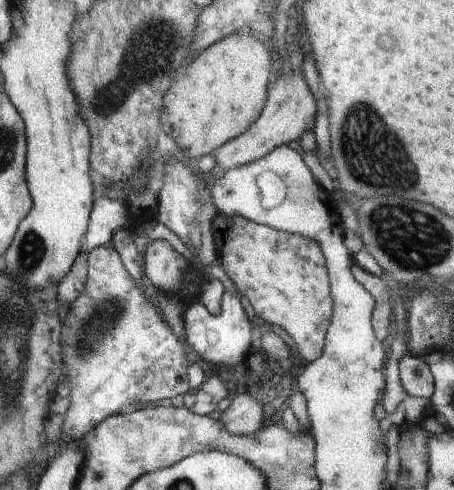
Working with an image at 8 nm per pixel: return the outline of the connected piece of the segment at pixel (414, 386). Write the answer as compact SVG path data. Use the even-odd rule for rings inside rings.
M406 354L400 358L400 380L406 393L410 396L430 399L434 392L433 377L420 356Z

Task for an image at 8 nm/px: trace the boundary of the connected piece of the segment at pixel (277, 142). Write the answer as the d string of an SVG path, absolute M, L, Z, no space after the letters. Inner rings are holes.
M285 64L278 72L275 87L267 91L267 99L260 116L250 125L250 128L217 148L216 164L224 172L264 158L275 148L301 138L304 130L314 130L314 118L317 113L316 99L310 92L303 75L294 74L288 67L288 64Z

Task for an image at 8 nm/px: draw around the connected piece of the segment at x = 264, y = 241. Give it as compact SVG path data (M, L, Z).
M218 210L213 216L212 230L218 264L252 305L256 315L267 323L285 330L296 345L300 356L313 362L322 356L328 326L332 320L333 299L326 258L316 240L288 234L248 220L240 215L228 216Z

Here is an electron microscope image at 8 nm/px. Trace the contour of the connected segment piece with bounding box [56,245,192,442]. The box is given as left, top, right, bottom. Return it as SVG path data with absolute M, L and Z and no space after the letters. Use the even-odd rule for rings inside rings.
M111 245L94 248L94 250L90 252L87 258L87 278L84 292L70 304L68 309L65 322L62 323L62 330L60 330L60 350L62 350L60 356L62 356L61 363L64 364L64 369L69 370L64 378L66 378L69 384L68 398L70 401L66 412L60 415L59 435L56 434L58 439L59 436L61 436L66 442L78 442L90 432L90 430L94 430L95 426L100 424L102 420L106 420L106 418L118 414L124 406L133 403L158 402L159 400L172 399L176 396L192 392L190 384L188 383L188 367L191 365L191 362L183 349L182 342L174 336L166 320L161 317L162 315L156 310L152 302L146 298L144 289L136 284L136 280L130 276L118 252Z

